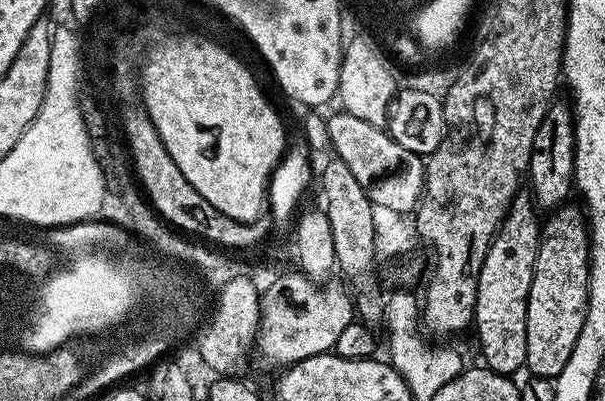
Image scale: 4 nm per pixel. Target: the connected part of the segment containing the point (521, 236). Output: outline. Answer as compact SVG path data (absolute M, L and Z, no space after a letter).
M531 194L515 195L478 273L474 332L480 338L483 362L499 375L515 376L515 371L526 364L526 309L530 285L534 281L534 261L538 257L541 226L542 219Z

